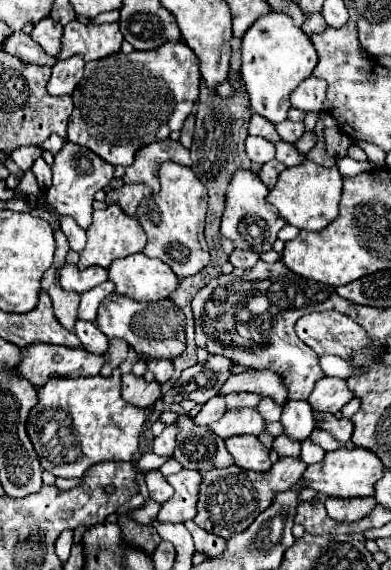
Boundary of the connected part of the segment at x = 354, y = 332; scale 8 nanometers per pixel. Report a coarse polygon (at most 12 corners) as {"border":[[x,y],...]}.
{"border":[[336,311],[308,313],[296,335],[318,355],[370,345],[366,331]]}

